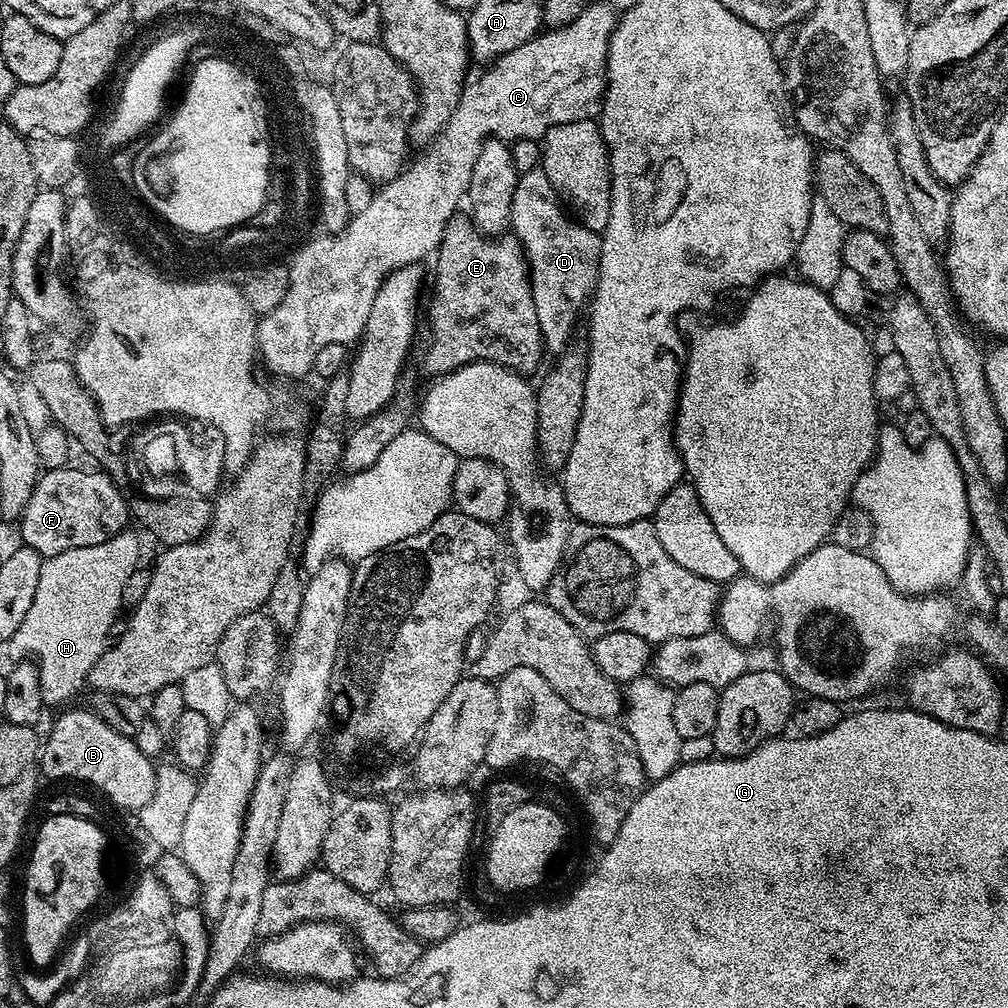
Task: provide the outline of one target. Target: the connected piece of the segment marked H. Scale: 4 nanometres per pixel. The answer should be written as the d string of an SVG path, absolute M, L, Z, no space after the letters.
M125 530L98 546L66 550L66 554L47 557L41 563L38 590L34 590L34 602L30 602L30 610L26 618L22 618L22 626L14 630L14 638L8 641L6 648L7 651L12 651L16 658L31 658L34 661L40 671L45 705L64 704L86 688L90 670L94 670L94 662L98 662L104 649L109 647L110 637L113 635L112 627L116 624L116 615L120 612L120 603L124 600L128 579L135 574L139 560L140 540L132 530Z

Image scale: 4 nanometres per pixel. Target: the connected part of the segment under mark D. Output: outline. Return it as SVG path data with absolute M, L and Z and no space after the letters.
M543 167L517 175L510 232L520 241L528 259L534 310L538 314L545 349L552 354L566 352L573 343L580 311L583 308L585 311L596 291L600 277L601 233L586 230L586 226L569 215L554 186L550 186L550 178L546 178Z

